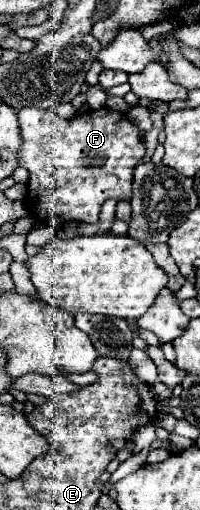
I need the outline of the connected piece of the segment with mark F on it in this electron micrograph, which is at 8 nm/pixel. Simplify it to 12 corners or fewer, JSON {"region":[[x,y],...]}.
{"region":[[18,111],[26,209],[96,223],[146,153],[128,115]]}

